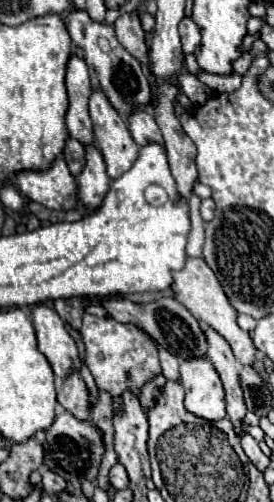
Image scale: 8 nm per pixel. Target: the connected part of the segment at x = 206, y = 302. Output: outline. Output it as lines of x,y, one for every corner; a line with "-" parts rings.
187,259
185,269
181,269
179,273
175,273
175,283
173,283
173,291
177,293
177,299
193,313
195,319
211,325
217,333
221,333
229,345
233,347
235,357
243,363
243,365
253,365
255,361
255,345
249,337
247,331
243,331
237,325
237,311
233,309
233,305
229,303
221,283
217,281
215,273
209,269
209,265
203,259

